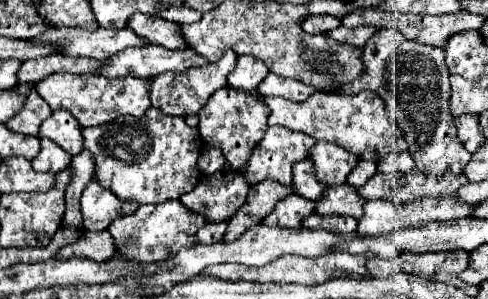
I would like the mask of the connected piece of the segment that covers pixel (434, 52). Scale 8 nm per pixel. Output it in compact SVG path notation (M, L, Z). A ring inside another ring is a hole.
M380 29L364 47L362 61L366 65L366 75L358 77L350 85L342 85L338 93L358 93L358 91L376 91L386 103L392 121L396 121L408 139L410 145L410 155L416 163L416 167L408 173L398 173L396 175L396 199L400 203L412 201L414 197L424 197L424 195L444 195L444 193L454 193L462 185L468 183L464 175L464 167L470 161L470 153L464 149L464 145L458 141L456 127L454 127L454 115L450 111L450 71L444 61L444 49L440 47L430 47L416 43L412 39L406 39L400 29Z

